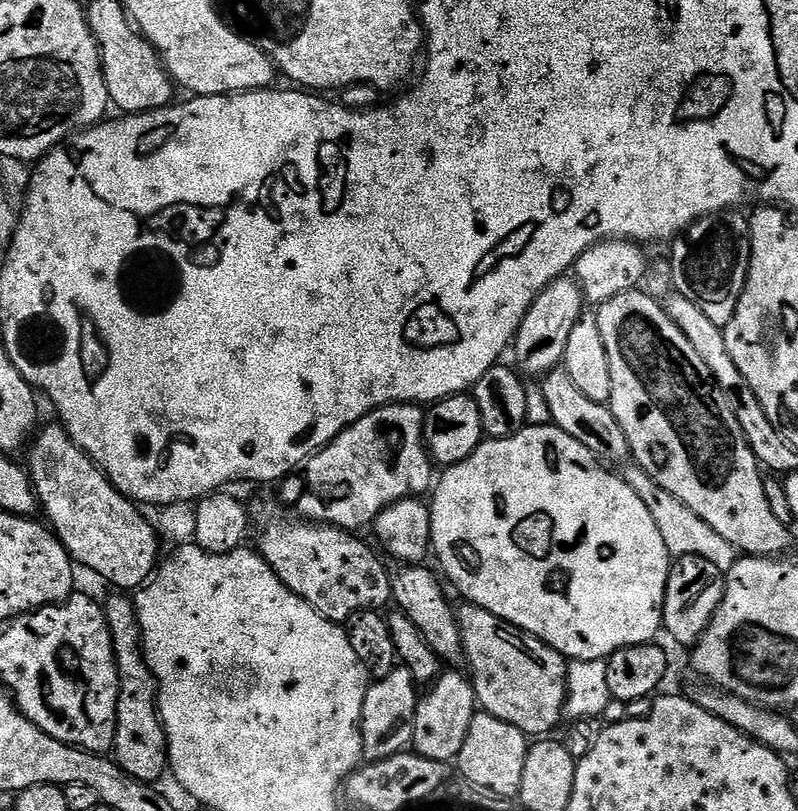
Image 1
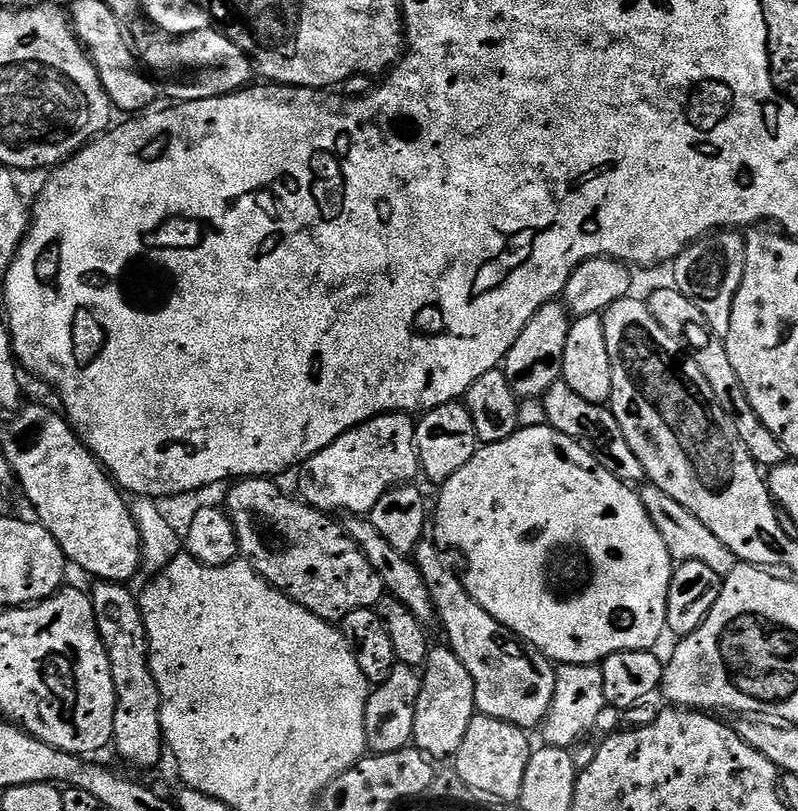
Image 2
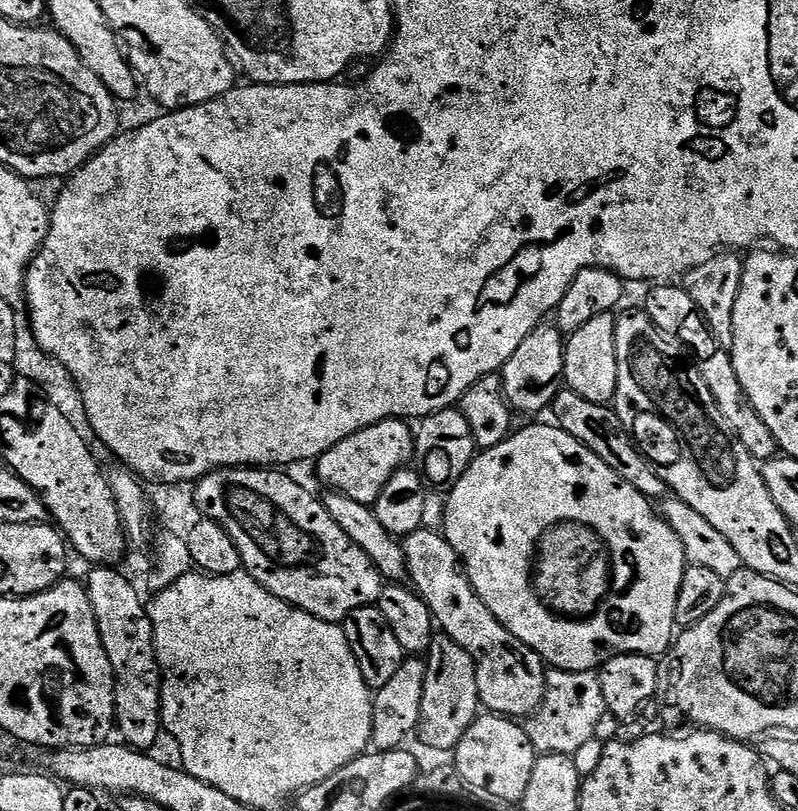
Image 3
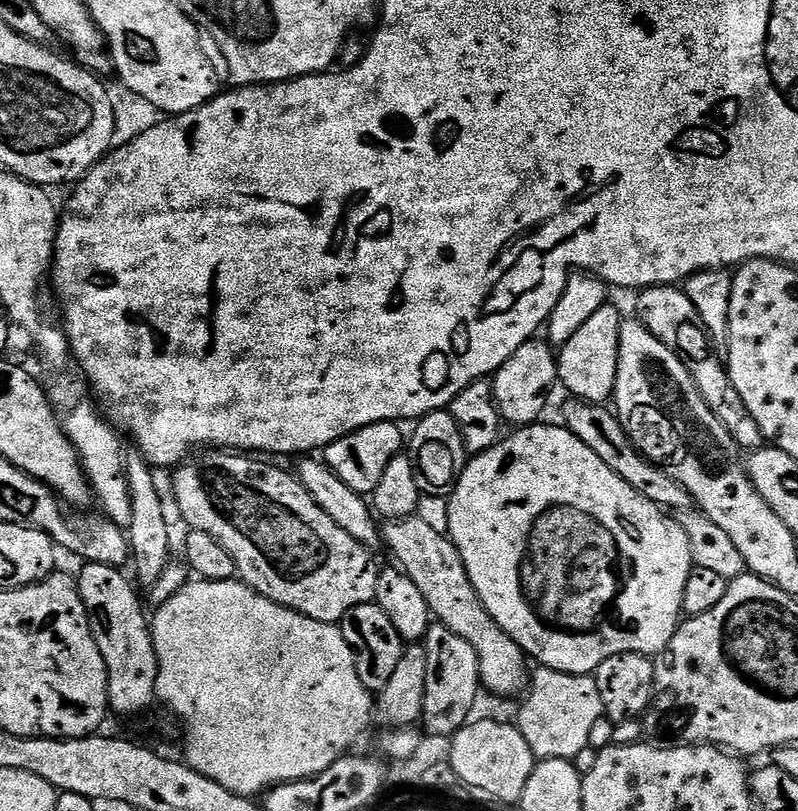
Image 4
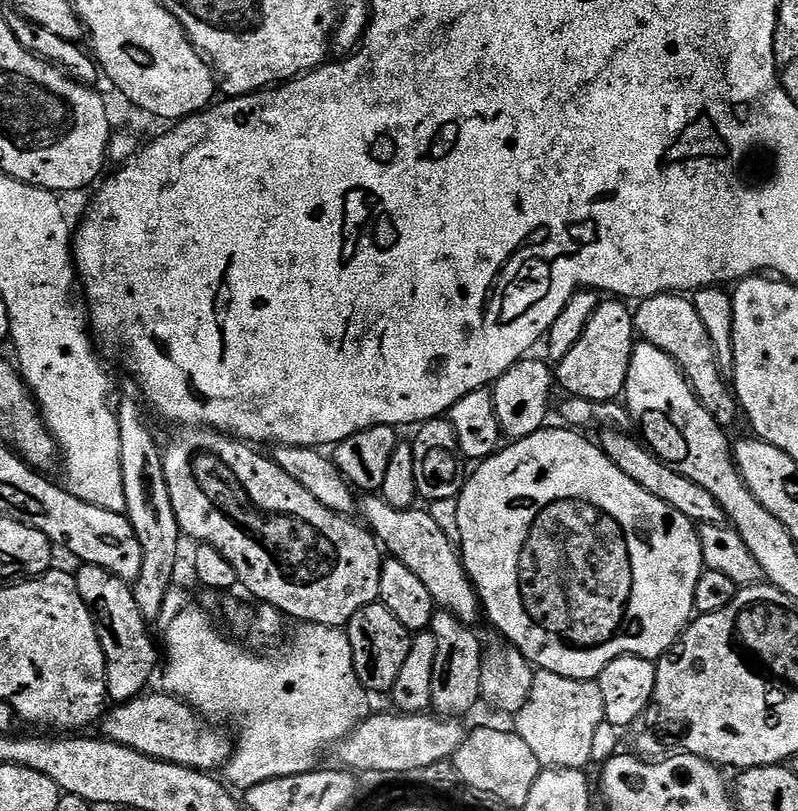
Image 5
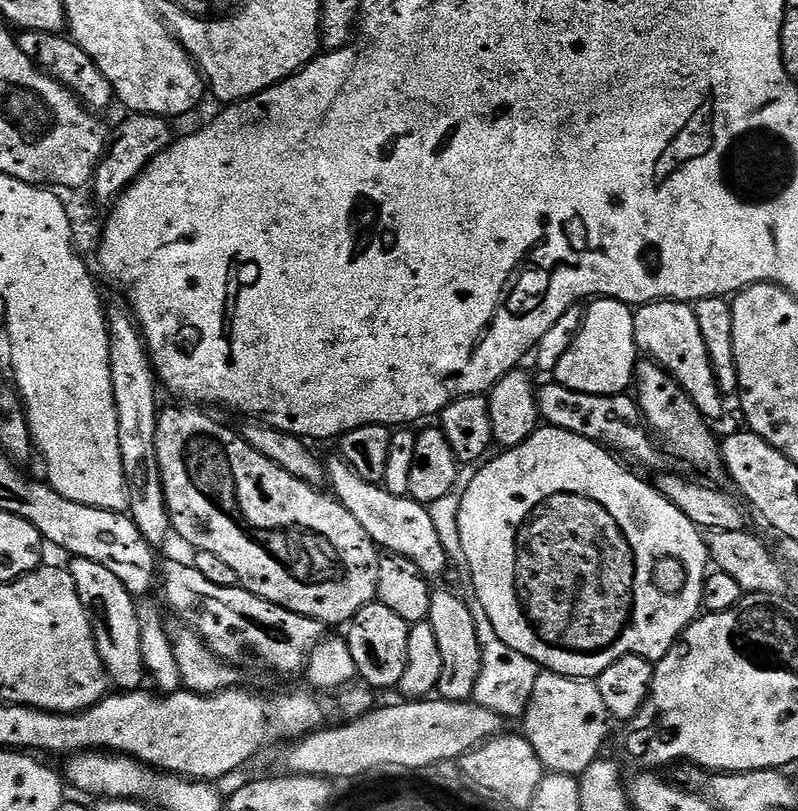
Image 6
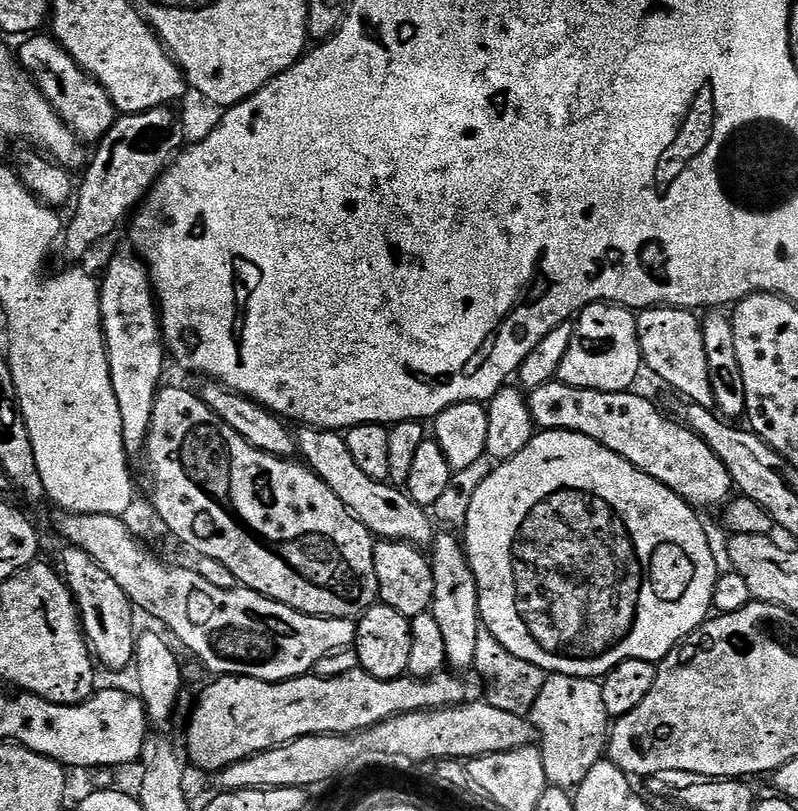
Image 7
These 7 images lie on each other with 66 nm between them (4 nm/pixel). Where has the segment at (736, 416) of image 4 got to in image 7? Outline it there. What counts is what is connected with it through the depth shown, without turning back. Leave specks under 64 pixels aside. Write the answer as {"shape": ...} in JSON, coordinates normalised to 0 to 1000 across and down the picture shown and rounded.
{"shape":[[[808,380],[797,391],[802,441],[808,455],[812,454],[832,473],[838,473],[847,483],[858,488],[858,494],[881,503],[896,504],[895,481],[890,481],[890,451],[885,446],[885,422],[880,422],[880,395],[871,383],[861,380]]]}

